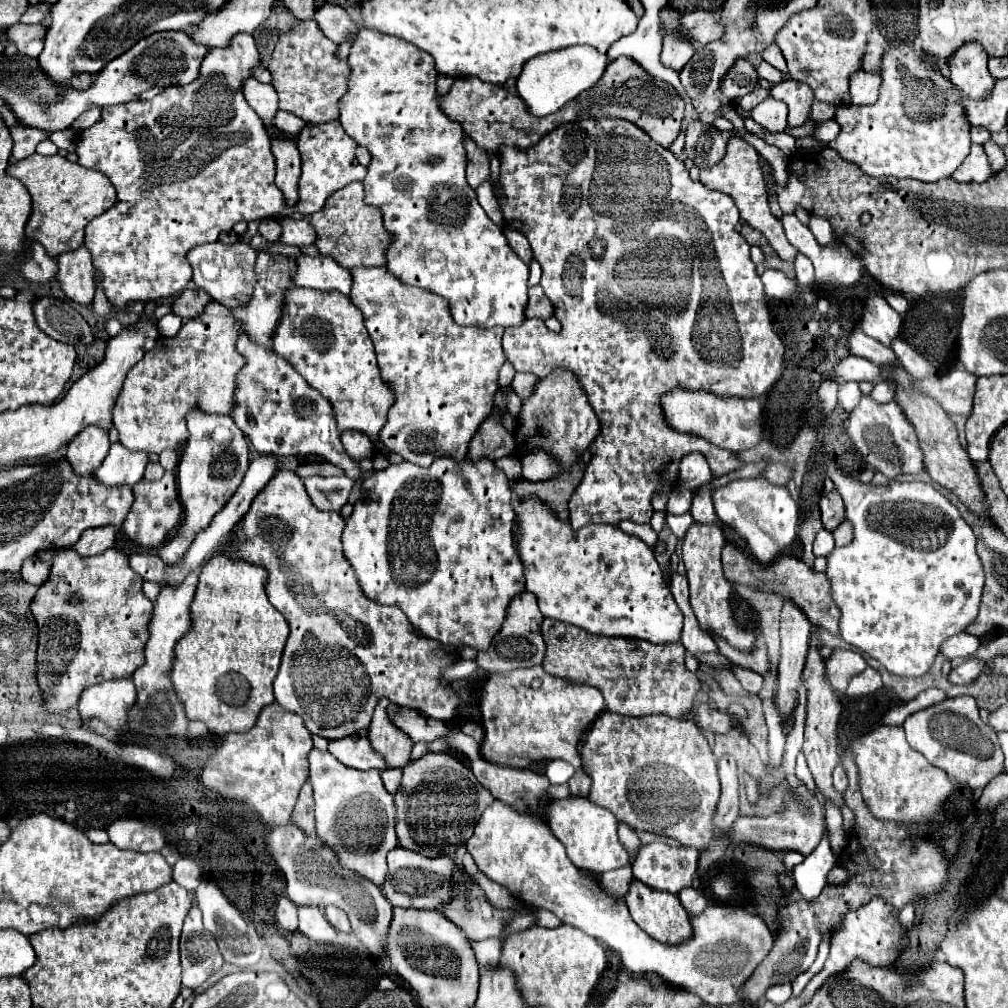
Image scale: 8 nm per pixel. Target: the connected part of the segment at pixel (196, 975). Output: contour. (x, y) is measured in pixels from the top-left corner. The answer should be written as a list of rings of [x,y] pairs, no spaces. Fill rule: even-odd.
[[[196,901],[186,915],[182,937],[180,937],[180,959],[182,959],[182,985],[196,989],[210,975],[214,975],[224,959],[218,951],[216,939],[202,925],[202,911]]]

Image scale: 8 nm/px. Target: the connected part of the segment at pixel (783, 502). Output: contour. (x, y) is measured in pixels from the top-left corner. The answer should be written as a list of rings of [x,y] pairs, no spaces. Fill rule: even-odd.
[[[764,477],[734,479],[728,485],[714,489],[712,499],[718,519],[724,525],[732,527],[748,543],[750,553],[762,565],[774,563],[797,537],[798,503],[790,497],[790,491],[786,487],[772,485]]]

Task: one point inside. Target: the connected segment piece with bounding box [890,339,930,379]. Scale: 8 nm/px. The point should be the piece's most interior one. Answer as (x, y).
(917, 365)

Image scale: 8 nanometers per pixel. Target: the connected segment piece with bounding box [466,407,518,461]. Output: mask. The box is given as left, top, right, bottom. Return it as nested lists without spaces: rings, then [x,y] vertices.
[[[494,407],[494,411],[490,413],[490,417],[478,427],[476,435],[470,441],[470,449],[468,449],[468,459],[480,459],[480,457],[488,457],[492,461],[498,461],[502,457],[510,457],[518,451],[514,433],[510,433],[504,425],[502,425],[502,415],[506,411],[500,407]]]

